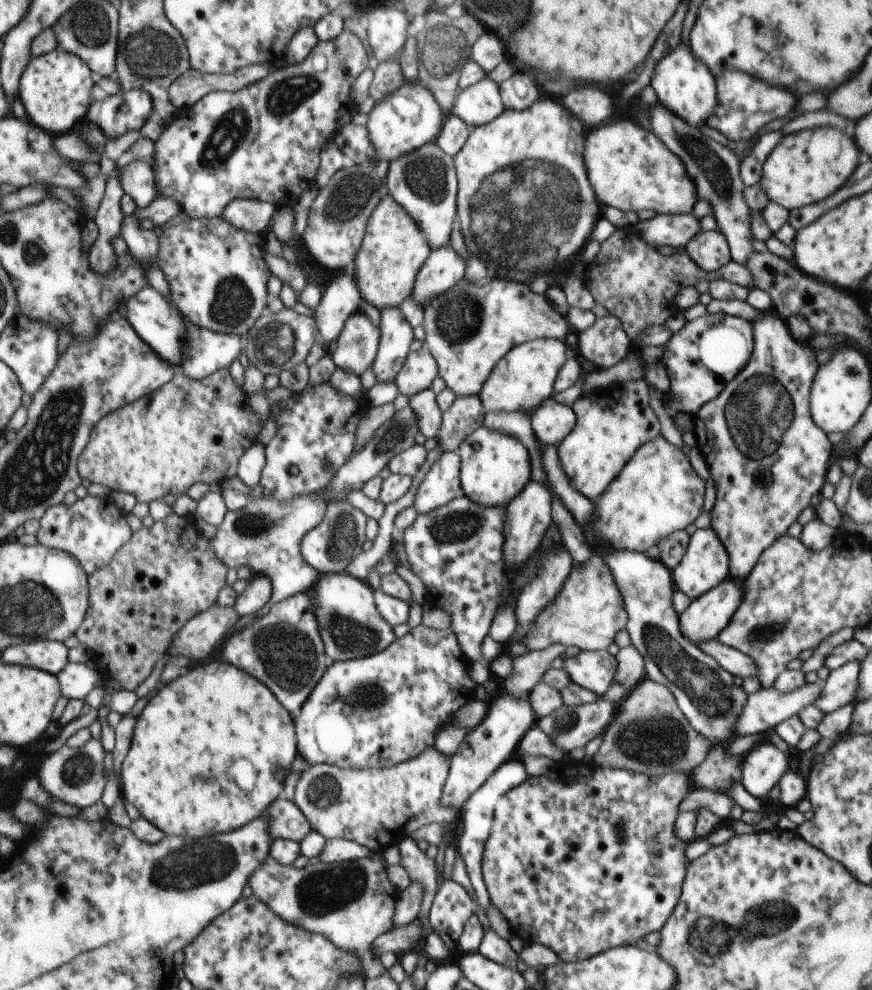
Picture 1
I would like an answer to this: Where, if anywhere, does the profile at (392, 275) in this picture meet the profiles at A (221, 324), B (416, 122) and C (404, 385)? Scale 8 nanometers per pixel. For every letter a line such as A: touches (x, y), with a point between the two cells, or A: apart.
A: apart
B: apart
C: apart

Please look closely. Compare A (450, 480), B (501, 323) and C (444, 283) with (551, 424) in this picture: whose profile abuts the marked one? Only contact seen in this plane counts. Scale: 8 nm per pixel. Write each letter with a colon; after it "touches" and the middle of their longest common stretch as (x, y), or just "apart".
A: apart
B: apart
C: apart

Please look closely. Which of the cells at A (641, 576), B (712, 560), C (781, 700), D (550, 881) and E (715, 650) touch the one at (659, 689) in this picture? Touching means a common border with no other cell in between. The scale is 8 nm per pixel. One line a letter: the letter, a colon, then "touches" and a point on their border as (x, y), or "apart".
A: touches (679, 707)
B: apart
C: apart
D: touches (639, 772)
E: apart

